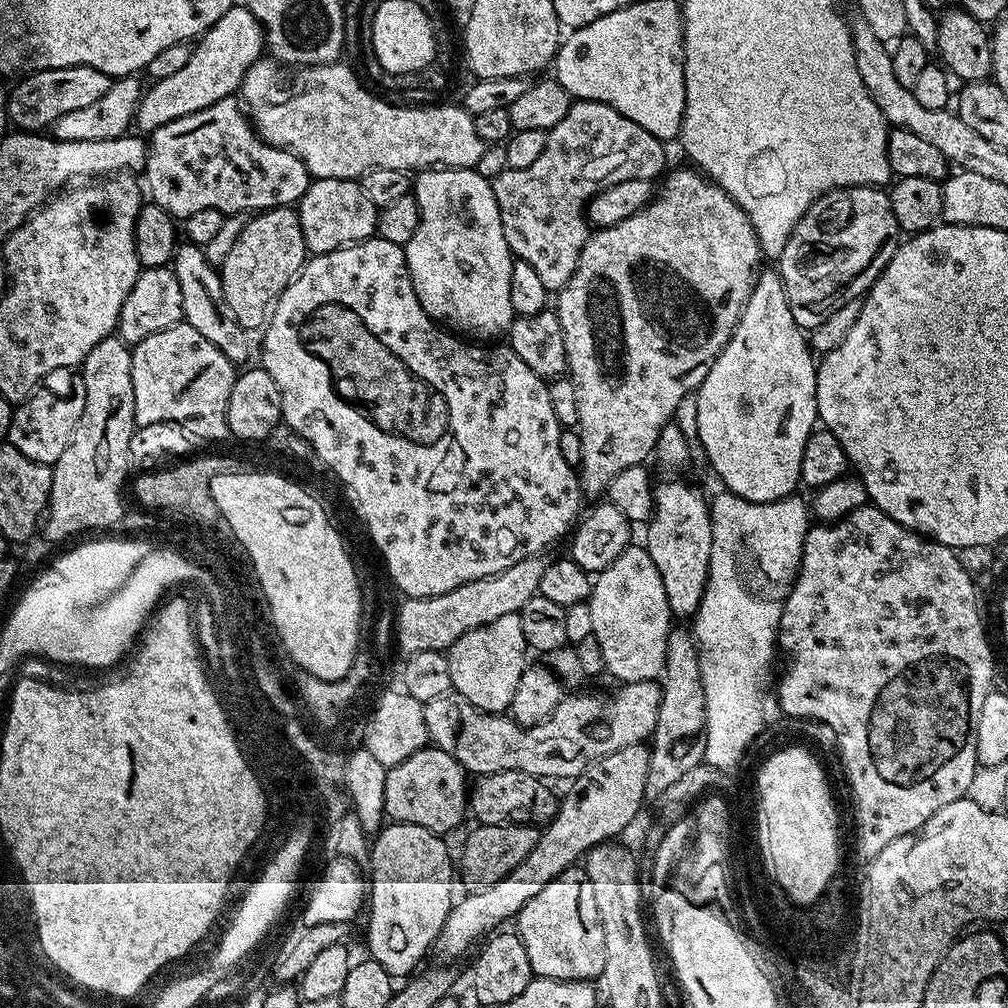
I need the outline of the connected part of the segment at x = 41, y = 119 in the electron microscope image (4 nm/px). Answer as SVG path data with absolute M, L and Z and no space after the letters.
M66 66L65 68L47 68L23 77L17 88L8 94L8 119L17 129L26 132L40 132L51 129L52 123L62 114L73 110L82 110L82 106L91 106L97 98L102 98L110 90L113 77L102 70L90 66Z

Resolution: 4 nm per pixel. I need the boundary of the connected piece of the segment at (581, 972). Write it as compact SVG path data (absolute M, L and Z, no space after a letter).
M573 866L554 878L515 917L514 928L522 946L526 946L526 958L530 958L533 977L545 980L579 980L592 982L603 977L606 966L606 942L602 934L602 922L598 918L598 902L594 902L594 882L584 872L583 867Z

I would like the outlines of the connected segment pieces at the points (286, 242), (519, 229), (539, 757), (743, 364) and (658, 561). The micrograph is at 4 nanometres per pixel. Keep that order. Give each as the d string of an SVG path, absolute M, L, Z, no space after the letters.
M295 207L269 208L253 215L245 223L242 234L238 234L238 242L230 246L230 254L226 254L223 264L218 268L226 303L245 330L265 327L270 309L282 290L286 290L289 282L300 273L309 256Z
M576 100L566 118L562 118L558 126L548 129L547 134L546 150L542 150L542 155L532 165L525 168L507 167L490 183L498 202L502 230L513 257L530 262L530 266L534 266L538 273L542 286L546 286L549 293L556 294L566 286L566 282L570 282L578 266L578 258L588 241L588 203L603 188L618 186L618 182L630 182L630 178L655 181L665 171L664 163L668 156L664 153L665 141L654 138L650 130L642 130L638 122L630 122L630 118L618 114L618 110L593 100Z
M643 680L629 684L621 683L612 693L580 692L577 696L565 695L550 718L529 728L517 724L511 715L483 712L481 708L475 708L465 696L455 694L427 701L424 704L424 717L429 741L453 756L469 774L482 777L502 770L518 770L531 776L547 778L549 781L560 779L568 782L581 776L594 761L614 754L614 750L651 741L661 702L661 685L656 680Z
M761 271L750 298L734 326L732 336L718 354L710 374L695 389L698 402L696 440L708 455L708 464L716 471L723 487L750 502L772 504L793 495L800 484L802 450L818 424L816 415L817 361L806 339L805 329L794 322L790 302L779 271Z
M664 478L652 490L652 519L646 525L646 547L658 574L662 574L662 586L666 586L666 602L670 602L673 617L695 617L702 602L704 587L708 581L710 546L712 545L712 513L709 501L684 478Z

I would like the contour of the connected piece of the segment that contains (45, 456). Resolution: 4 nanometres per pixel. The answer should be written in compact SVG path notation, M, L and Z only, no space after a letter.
M76 374L72 380L72 389L65 396L56 392L33 391L27 400L15 405L12 421L8 427L7 443L22 454L26 454L29 462L36 466L51 466L62 458L62 450L70 446L70 434L74 434L74 426L78 426L78 418L82 418L82 406L86 406L86 386L83 375Z

